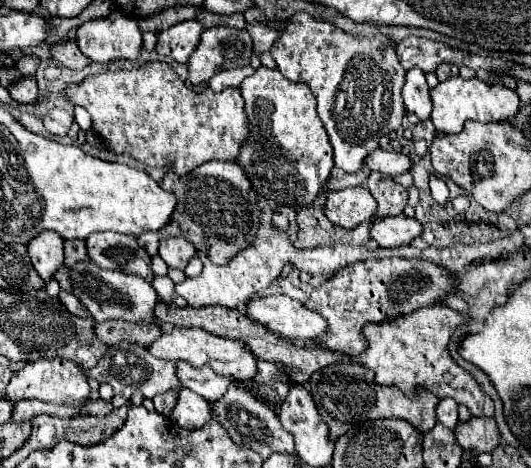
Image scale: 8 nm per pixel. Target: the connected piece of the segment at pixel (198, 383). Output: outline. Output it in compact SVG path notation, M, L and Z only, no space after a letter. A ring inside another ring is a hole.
M176 361L176 377L182 387L188 387L208 401L220 399L230 383L238 383L234 379L224 379L222 375L216 375L210 367L192 367L184 361Z

